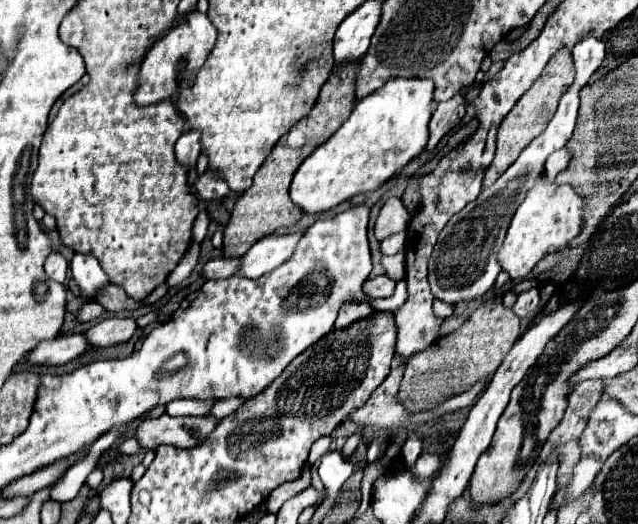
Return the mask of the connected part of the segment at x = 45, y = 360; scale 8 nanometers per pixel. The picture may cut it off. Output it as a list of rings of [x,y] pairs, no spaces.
[[[84,332],[58,336],[52,342],[42,342],[40,346],[36,346],[36,350],[28,354],[28,362],[44,366],[60,366],[80,356],[86,348],[88,348],[88,338],[84,336]]]

